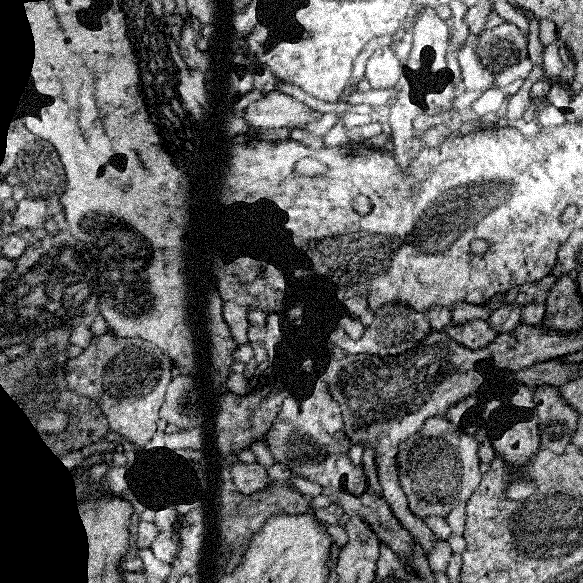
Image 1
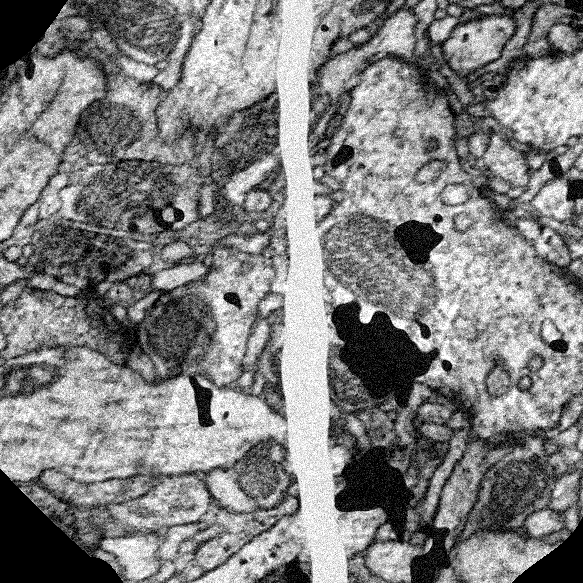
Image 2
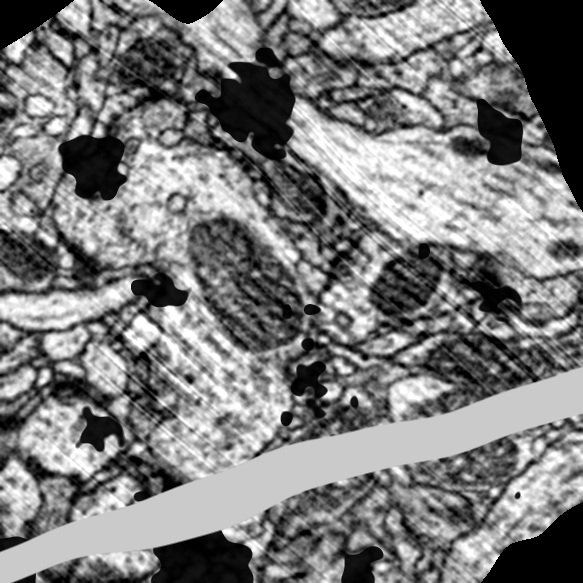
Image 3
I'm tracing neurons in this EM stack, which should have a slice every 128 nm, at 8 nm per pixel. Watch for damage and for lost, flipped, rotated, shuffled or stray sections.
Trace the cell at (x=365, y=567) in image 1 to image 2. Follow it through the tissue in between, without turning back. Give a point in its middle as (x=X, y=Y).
(x=112, y=492)

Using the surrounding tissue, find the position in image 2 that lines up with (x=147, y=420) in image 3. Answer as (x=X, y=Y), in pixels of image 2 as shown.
(x=460, y=132)

